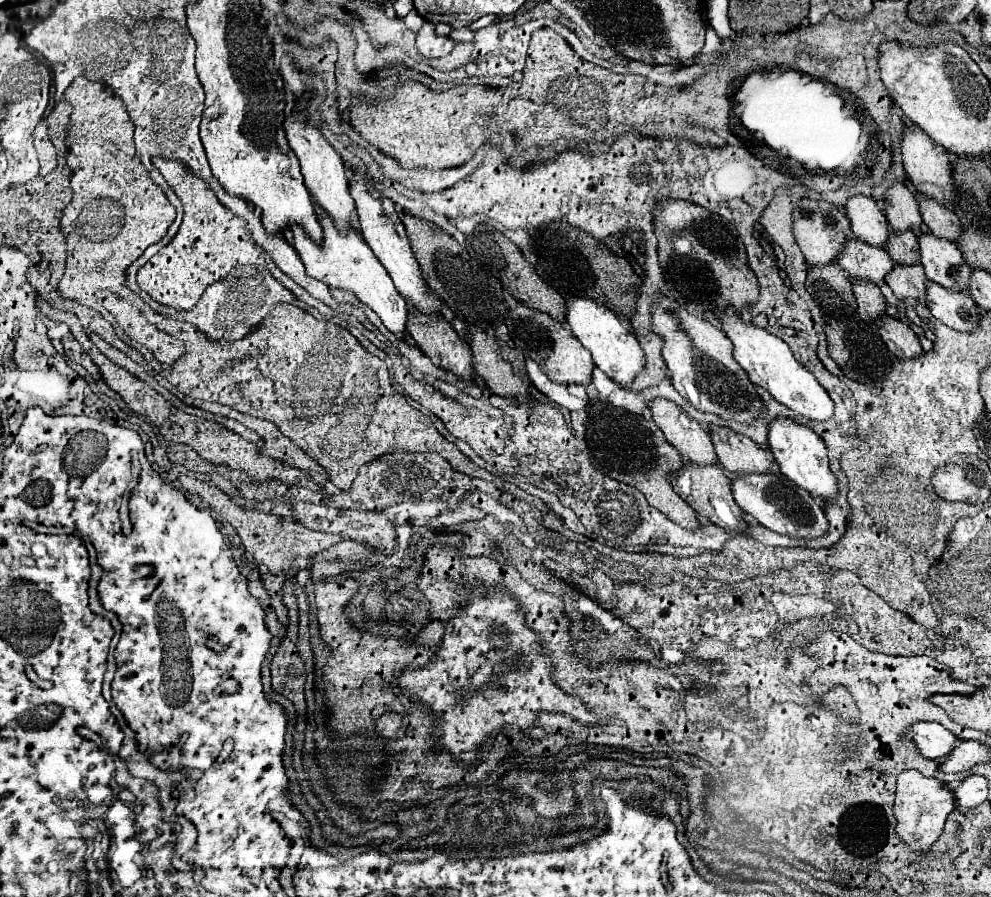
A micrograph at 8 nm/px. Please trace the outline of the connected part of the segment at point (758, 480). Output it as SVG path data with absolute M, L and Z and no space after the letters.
M776 470L764 474L736 474L730 480L730 490L736 504L768 530L786 534L790 538L806 538L806 540L818 538L828 530L824 510L810 496L810 492L798 488L792 480L786 480L786 476L782 476Z

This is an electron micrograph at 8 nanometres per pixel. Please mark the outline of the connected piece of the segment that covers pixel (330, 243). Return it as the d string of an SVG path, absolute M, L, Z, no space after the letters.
M316 206L316 214L318 214L318 222L322 226L322 240L320 242L312 240L304 232L302 226L298 226L298 224L290 226L290 230L294 234L294 250L298 252L302 264L306 268L306 274L316 280L322 280L330 288L352 290L360 302L368 304L380 316L380 320L384 322L384 326L388 330L392 330L398 338L404 340L406 338L408 308L406 308L404 298L394 288L392 278L388 276L386 268L374 256L374 252L370 250L370 246L366 244L366 240L358 232L358 228L350 228L348 234L340 234L340 230L334 226L334 220L326 214L326 210Z

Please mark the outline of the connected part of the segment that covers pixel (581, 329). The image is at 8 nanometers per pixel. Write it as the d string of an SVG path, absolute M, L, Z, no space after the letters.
M574 296L570 302L566 302L566 324L572 334L584 344L584 348L590 350L594 364L616 384L630 386L634 382L634 376L644 370L644 352L634 334L616 318L612 310L598 304L596 300Z

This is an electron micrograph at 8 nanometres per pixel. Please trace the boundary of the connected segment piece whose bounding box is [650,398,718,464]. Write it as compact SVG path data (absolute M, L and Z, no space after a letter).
M654 398L650 412L666 440L682 454L682 458L694 460L696 464L718 464L710 434L694 418L688 418L680 406L666 398Z

